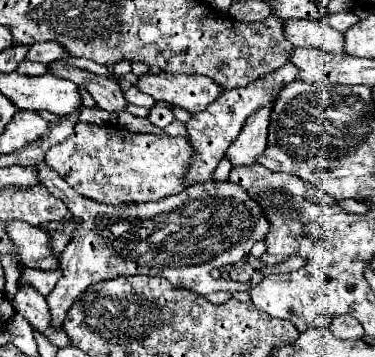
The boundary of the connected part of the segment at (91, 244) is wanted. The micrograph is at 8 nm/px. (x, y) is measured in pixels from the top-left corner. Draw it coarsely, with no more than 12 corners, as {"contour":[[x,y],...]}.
{"contour":[[40,182],[80,220],[46,296],[58,330],[90,284],[162,276],[198,294],[268,232],[230,182],[158,202]]}

